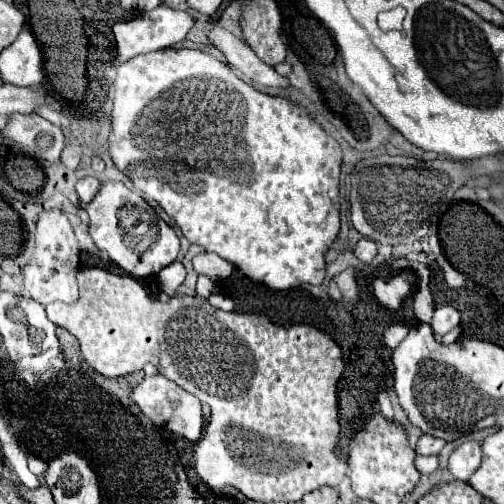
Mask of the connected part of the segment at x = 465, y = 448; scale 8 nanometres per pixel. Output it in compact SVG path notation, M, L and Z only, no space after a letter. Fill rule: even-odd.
M467 441L451 453L449 471L453 473L455 479L467 481L471 473L479 467L479 463L481 463L481 445L477 441Z

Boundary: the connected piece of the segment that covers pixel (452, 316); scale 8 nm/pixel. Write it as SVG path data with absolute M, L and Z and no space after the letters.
M443 305L443 307L439 307L439 309L435 311L433 321L431 321L431 327L433 327L433 333L441 337L441 335L445 335L449 329L457 327L459 323L461 323L461 313L459 313L455 307L451 307L451 305Z

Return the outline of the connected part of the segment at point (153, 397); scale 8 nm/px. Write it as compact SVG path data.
M155 375L155 377L145 377L141 385L137 385L131 393L133 401L139 405L139 409L159 427L173 431L177 435L187 437L191 443L197 443L201 437L201 429L203 429L203 415L201 415L201 403L197 397L193 397L191 393L187 393L185 389L181 389L179 385L175 385L173 381L165 379L163 375Z

